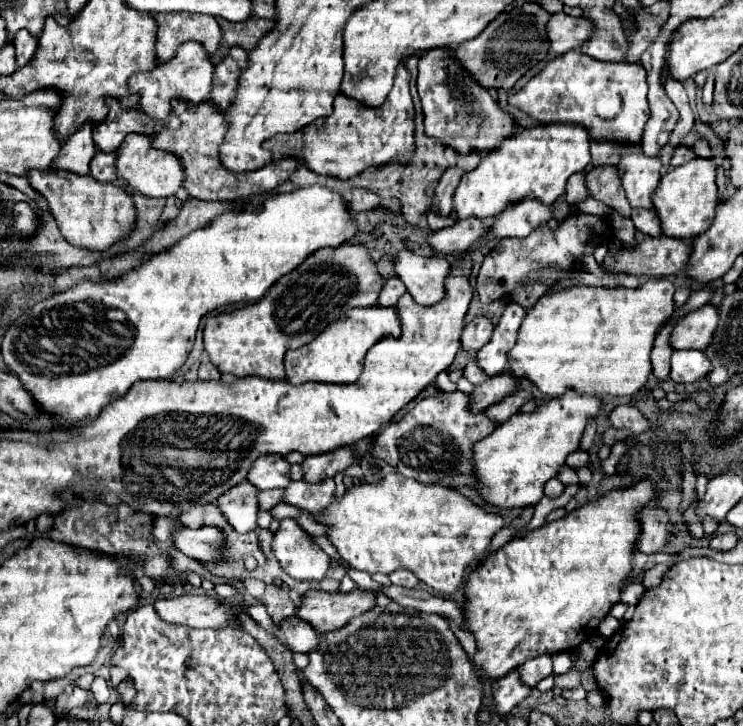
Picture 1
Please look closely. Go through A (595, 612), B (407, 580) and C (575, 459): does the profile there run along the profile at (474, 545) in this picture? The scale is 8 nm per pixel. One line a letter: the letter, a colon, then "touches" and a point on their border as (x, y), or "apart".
A: touches (475, 567)
B: touches (409, 570)
C: apart

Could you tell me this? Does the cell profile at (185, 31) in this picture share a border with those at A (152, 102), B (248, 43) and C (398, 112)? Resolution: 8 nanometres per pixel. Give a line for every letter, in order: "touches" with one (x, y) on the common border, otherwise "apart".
A: touches (181, 45)
B: touches (221, 28)
C: apart

